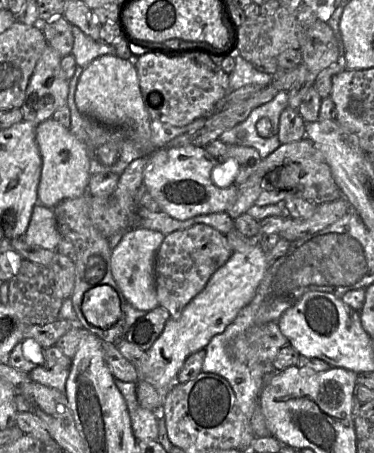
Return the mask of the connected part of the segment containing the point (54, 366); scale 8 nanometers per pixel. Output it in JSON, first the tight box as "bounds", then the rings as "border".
{"bounds":[30,346,72,393],"border":[[[56,346],[41,351],[44,361],[30,371],[31,381],[65,393],[72,359],[66,357]]]}

